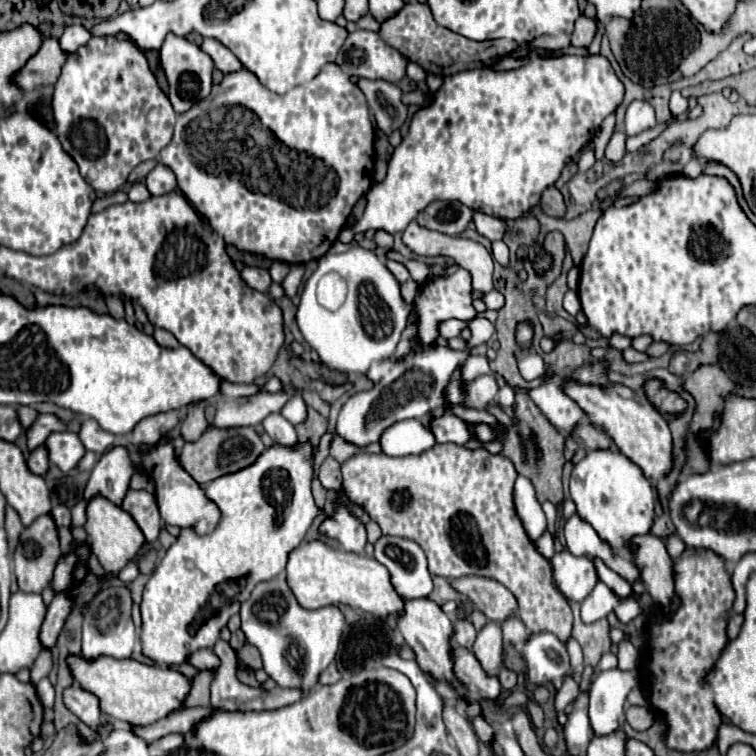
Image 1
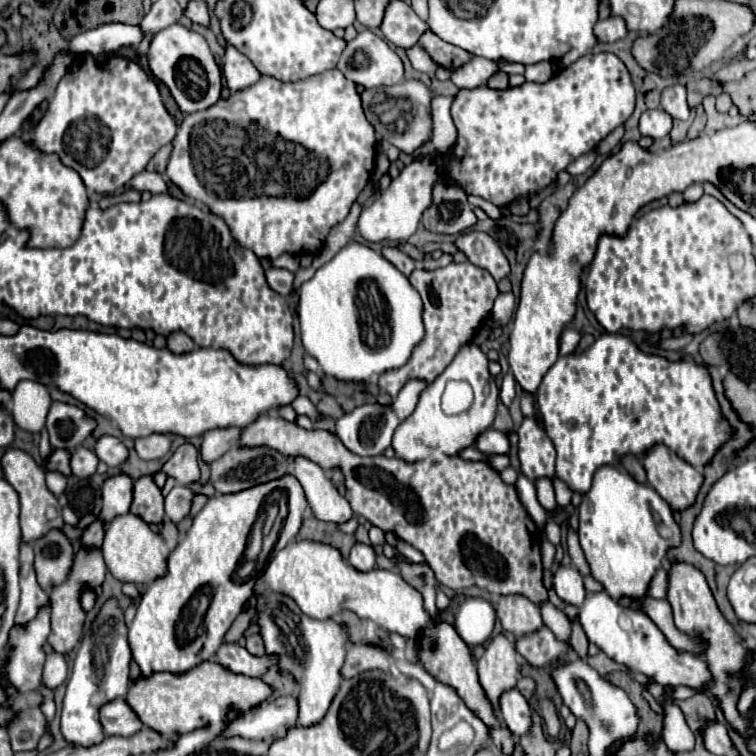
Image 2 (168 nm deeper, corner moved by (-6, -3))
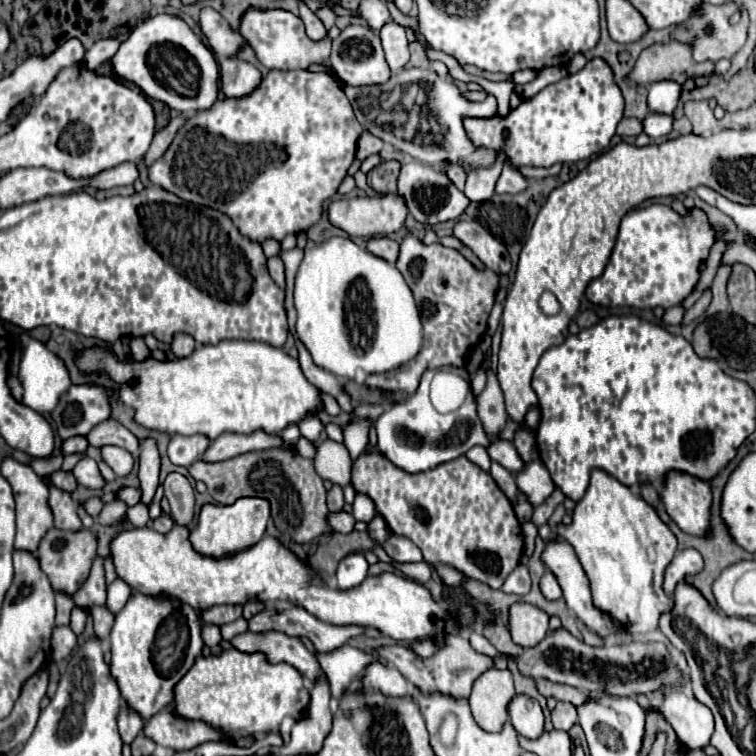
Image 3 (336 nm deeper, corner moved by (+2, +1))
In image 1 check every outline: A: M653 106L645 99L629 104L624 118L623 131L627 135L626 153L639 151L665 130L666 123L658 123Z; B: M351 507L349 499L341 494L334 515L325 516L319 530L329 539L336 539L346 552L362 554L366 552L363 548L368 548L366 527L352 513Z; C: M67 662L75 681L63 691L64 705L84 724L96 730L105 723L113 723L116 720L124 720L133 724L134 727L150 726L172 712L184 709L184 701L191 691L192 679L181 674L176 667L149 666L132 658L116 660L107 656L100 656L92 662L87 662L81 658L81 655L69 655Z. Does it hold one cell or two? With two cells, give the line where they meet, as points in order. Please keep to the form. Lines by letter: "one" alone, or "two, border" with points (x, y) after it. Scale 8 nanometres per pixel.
A: two, border (658, 123), (642, 131), (627, 137)
B: one
C: two, border (74, 682), (77, 681), (90, 691), (98, 699), (100, 708), (113, 720)

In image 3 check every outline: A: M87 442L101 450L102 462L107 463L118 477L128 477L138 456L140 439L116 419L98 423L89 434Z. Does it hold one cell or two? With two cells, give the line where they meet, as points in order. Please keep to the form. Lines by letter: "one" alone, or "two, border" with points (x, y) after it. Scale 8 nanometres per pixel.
A: two, border (100, 449), (106, 445), (121, 446), (135, 456)

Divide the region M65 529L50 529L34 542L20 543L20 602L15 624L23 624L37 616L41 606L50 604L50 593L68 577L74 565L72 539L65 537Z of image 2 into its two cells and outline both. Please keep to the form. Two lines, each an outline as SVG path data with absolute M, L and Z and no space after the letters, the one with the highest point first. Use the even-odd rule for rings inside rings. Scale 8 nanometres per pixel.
M50 529L31 543L37 583L48 594L68 578L74 565L72 539L67 539L65 532L65 529Z
M30 542L20 543L20 602L15 624L23 624L37 616L41 606L50 604L50 594L37 583L34 572L34 551Z

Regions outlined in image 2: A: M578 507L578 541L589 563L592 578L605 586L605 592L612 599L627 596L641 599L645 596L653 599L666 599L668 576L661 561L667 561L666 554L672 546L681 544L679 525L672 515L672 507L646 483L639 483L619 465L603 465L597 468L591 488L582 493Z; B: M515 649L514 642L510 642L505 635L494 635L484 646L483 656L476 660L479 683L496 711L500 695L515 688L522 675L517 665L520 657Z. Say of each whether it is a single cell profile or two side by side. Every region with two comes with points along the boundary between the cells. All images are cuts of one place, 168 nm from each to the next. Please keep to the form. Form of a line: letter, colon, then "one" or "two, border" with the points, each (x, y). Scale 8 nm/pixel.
A: two, border (662, 567), (652, 575), (648, 582), (646, 590), (648, 595)
B: one

